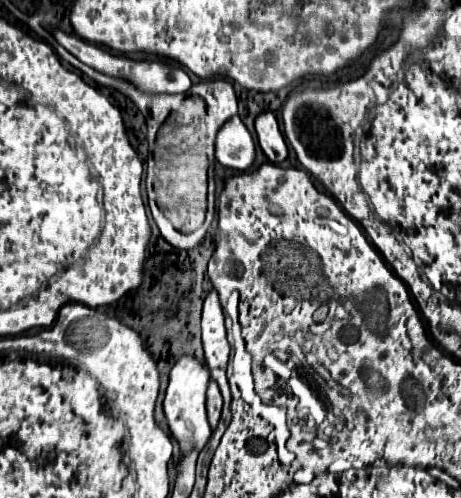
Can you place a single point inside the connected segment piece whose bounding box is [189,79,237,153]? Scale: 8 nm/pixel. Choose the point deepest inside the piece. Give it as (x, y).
(221, 102)

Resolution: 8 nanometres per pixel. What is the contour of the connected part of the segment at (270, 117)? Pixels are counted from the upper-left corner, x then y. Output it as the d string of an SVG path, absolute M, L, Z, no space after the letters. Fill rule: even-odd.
M271 111L259 113L255 119L255 131L257 131L257 141L267 155L271 163L281 163L287 157L287 143L283 139L283 133L279 129L277 117Z

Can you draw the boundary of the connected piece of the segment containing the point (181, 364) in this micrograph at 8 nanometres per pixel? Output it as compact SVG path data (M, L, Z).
M181 355L171 369L163 407L165 407L169 431L179 441L181 453L189 451L191 447L203 449L213 433L209 427L209 421L207 421L207 411L205 411L205 393L207 393L209 381L211 381L209 367L203 361L199 361L195 355Z

